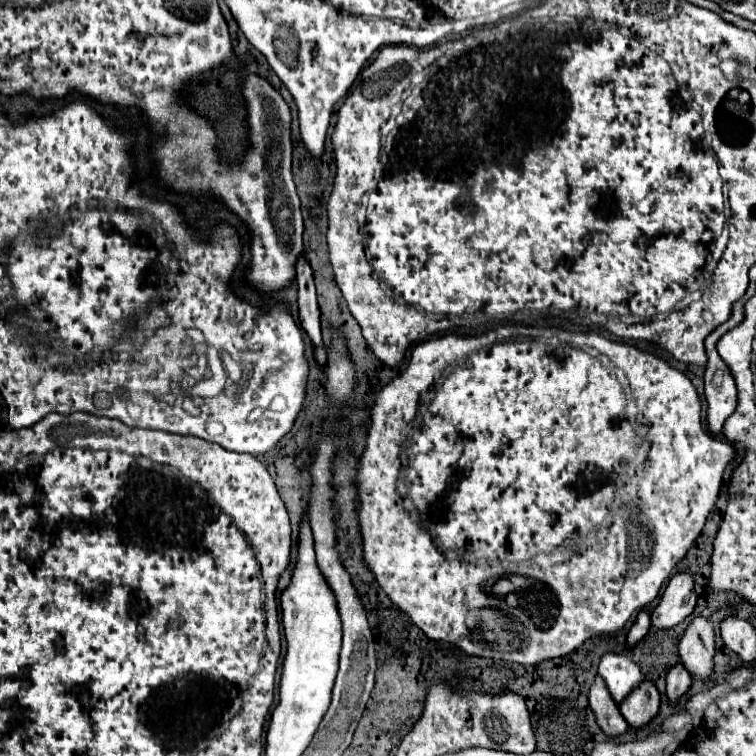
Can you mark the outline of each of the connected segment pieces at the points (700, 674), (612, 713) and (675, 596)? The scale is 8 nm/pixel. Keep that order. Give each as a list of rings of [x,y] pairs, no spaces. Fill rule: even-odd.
[[[694,617],[680,645],[680,661],[694,679],[708,679],[714,671],[714,631],[710,619]]]
[[[596,677],[594,685],[590,687],[590,709],[594,711],[596,723],[604,731],[604,735],[620,737],[626,733],[628,723],[620,715],[616,703],[612,701],[612,697],[606,689],[606,683],[600,677]]]
[[[678,573],[670,579],[660,603],[650,615],[652,629],[664,631],[676,627],[680,621],[684,621],[696,605],[694,595],[694,579],[688,573]]]

